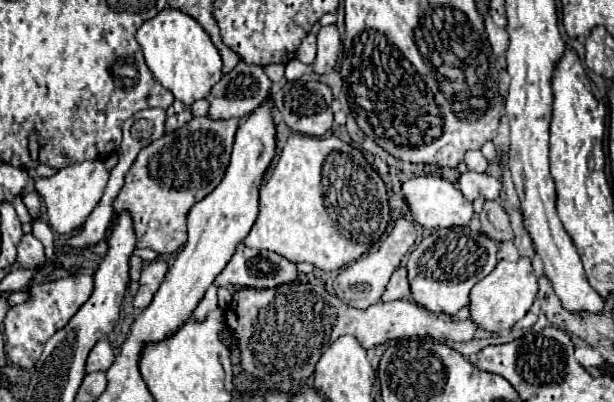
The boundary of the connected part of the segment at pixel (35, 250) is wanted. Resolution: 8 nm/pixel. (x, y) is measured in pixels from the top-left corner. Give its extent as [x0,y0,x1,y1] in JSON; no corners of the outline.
[17,235,47,271]

